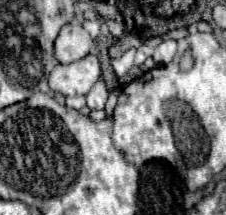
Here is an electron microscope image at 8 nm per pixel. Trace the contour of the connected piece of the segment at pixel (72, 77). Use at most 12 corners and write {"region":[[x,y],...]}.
{"region":[[98,56],[58,64],[48,78],[54,92],[86,96],[100,80]]}

